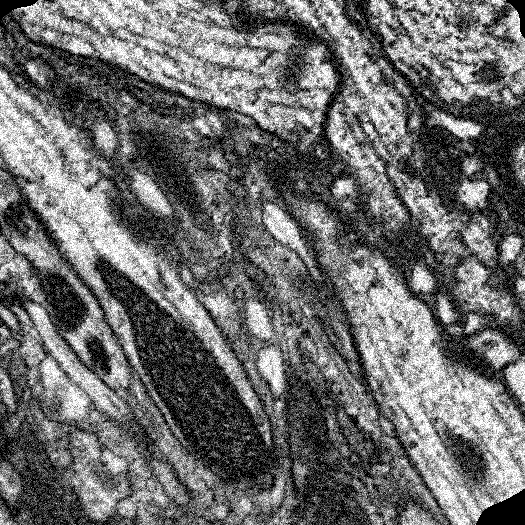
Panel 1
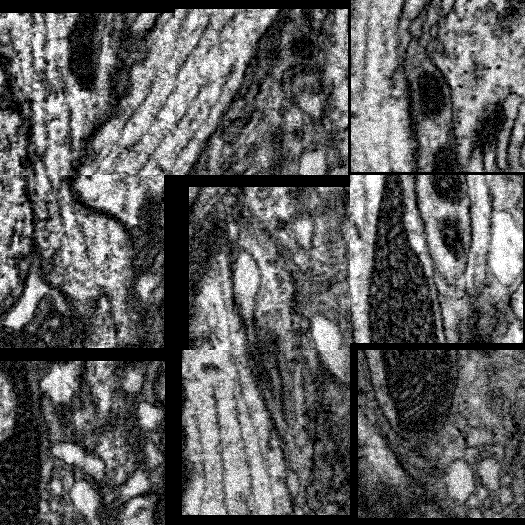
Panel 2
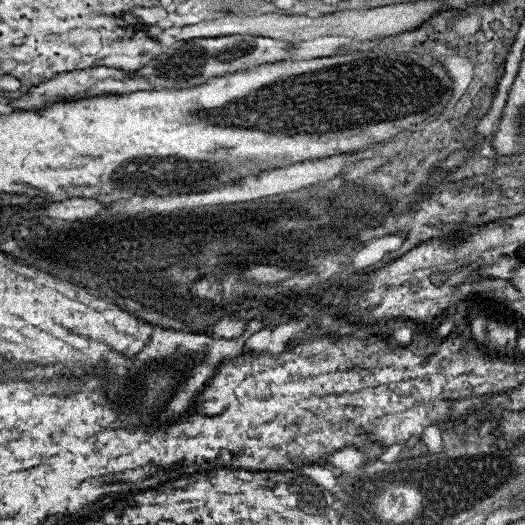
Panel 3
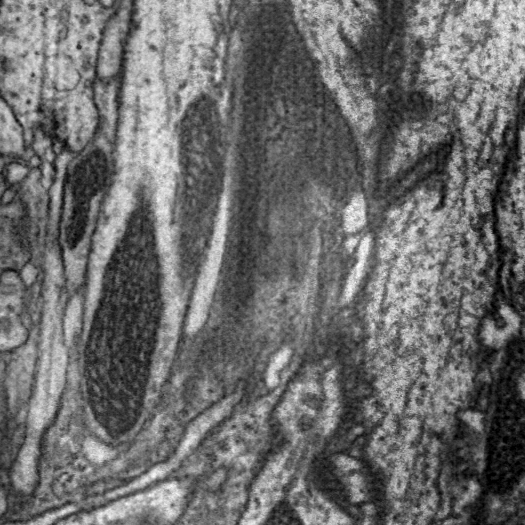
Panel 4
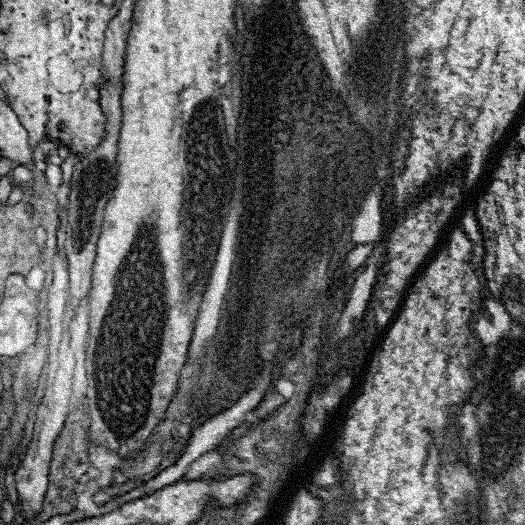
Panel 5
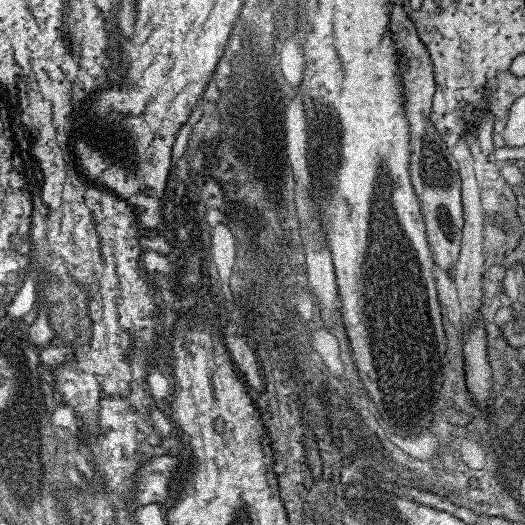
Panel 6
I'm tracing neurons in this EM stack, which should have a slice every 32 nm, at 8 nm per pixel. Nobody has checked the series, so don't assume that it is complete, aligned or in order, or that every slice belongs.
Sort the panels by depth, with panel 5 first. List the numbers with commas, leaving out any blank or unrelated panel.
5, 4, 3, 6, 1, 2

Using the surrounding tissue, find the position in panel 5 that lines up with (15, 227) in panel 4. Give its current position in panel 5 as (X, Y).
(20, 230)

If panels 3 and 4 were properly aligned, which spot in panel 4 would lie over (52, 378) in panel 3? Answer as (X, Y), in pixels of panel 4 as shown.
(402, 37)

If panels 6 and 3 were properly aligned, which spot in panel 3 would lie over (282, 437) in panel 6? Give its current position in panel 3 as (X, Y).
(450, 214)

